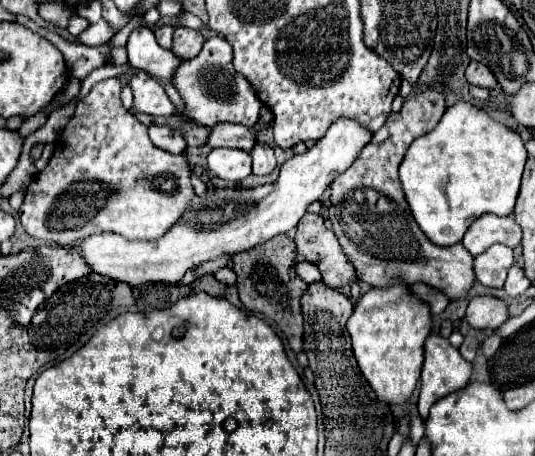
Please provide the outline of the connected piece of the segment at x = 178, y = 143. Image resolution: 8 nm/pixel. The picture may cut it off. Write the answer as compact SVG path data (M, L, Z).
M150 126L150 140L154 146L172 152L172 154L182 154L186 150L186 140L184 134L172 126Z

